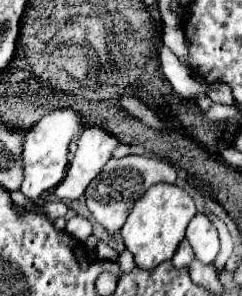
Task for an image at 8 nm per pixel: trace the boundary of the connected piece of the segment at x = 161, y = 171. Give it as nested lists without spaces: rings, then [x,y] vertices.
[[[124,156],[124,158],[110,158],[108,164],[104,164],[102,172],[92,180],[92,184],[86,190],[86,206],[92,212],[92,218],[100,222],[110,234],[118,232],[128,214],[132,212],[134,202],[154,184],[174,184],[176,182],[176,168],[160,158],[150,156]]]

